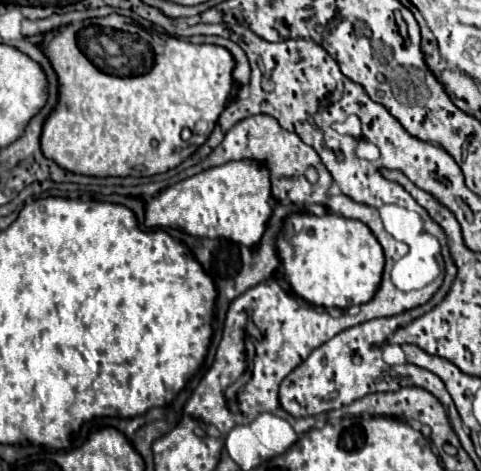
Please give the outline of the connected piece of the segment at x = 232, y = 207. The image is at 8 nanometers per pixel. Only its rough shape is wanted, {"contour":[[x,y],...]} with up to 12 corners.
{"contour":[[244,158],[166,188],[146,226],[256,250],[274,204]]}

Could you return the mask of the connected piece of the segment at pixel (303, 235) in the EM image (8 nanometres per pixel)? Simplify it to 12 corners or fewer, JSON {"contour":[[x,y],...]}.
{"contour":[[292,214],[284,280],[326,308],[360,306],[382,280],[366,224]]}

